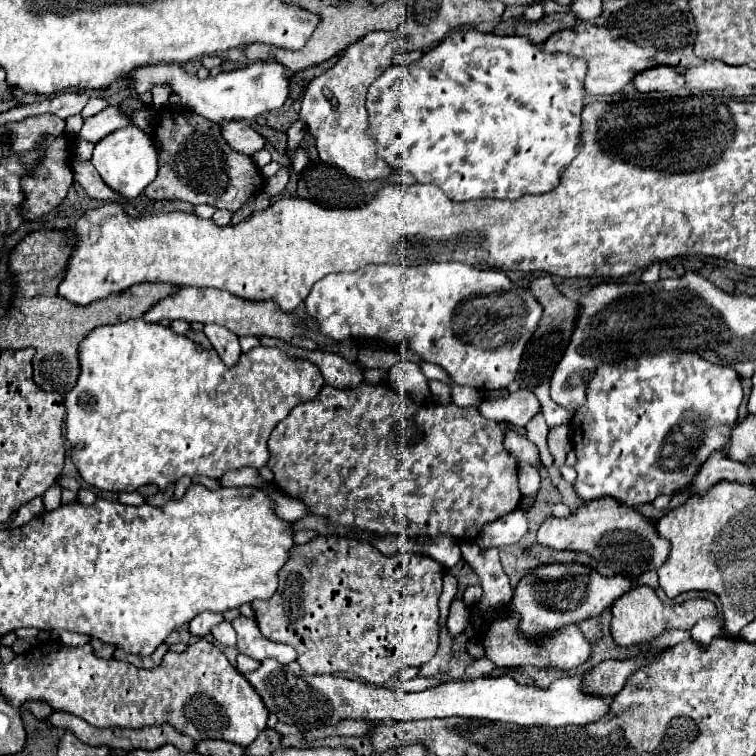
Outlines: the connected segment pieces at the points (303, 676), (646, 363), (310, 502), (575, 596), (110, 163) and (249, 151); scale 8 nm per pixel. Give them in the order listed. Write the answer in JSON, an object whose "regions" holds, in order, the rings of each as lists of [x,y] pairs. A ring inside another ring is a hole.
{"regions":[[[[274,657],[262,659],[260,667],[256,671],[250,671],[244,675],[254,691],[262,697],[264,705],[270,713],[278,717],[278,721],[288,725],[300,725],[304,729],[318,729],[324,725],[338,723],[342,719],[370,719],[370,721],[414,721],[414,719],[432,719],[432,717],[470,717],[470,719],[488,719],[488,721],[500,721],[500,723],[518,723],[518,725],[538,725],[538,727],[564,727],[564,725],[586,725],[596,721],[598,717],[604,717],[608,713],[608,707],[612,703],[612,697],[594,697],[580,691],[580,683],[584,675],[568,675],[558,681],[554,681],[548,689],[538,689],[532,685],[518,685],[512,677],[500,675],[500,677],[474,677],[474,679],[450,679],[438,687],[426,689],[426,691],[406,691],[396,689],[390,691],[386,687],[374,687],[370,683],[358,681],[358,679],[344,679],[336,675],[308,675],[300,669],[296,661],[282,665]]],[[[662,349],[654,355],[642,355],[636,359],[598,363],[586,389],[586,401],[576,409],[570,423],[578,471],[574,481],[576,495],[584,501],[608,495],[620,505],[638,507],[652,503],[662,493],[678,493],[692,483],[700,465],[704,465],[714,451],[728,445],[730,431],[738,421],[742,397],[742,379],[732,367],[710,363],[694,351]],[[692,441],[698,441],[696,449],[692,449]]],[[[362,381],[358,387],[352,389],[338,389],[338,387],[322,387],[316,399],[304,401],[298,407],[292,409],[292,413],[278,423],[278,427],[272,431],[268,447],[272,451],[272,457],[268,461],[268,467],[274,471],[274,483],[286,491],[290,497],[302,499],[310,513],[324,515],[330,519],[332,533],[346,537],[348,529],[364,529],[368,533],[376,535],[396,535],[406,533],[412,537],[436,537],[436,535],[454,535],[456,539],[476,539],[480,535],[482,527],[486,523],[496,521],[498,517],[506,515],[508,511],[514,511],[522,499],[522,493],[518,489],[518,461],[504,449],[504,429],[500,423],[484,419],[478,411],[478,407],[458,407],[454,403],[448,405],[434,405],[434,403],[416,403],[412,395],[408,395],[404,389],[392,387],[392,383],[366,383]]],[[[544,565],[522,577],[518,583],[510,609],[522,615],[520,627],[528,637],[540,637],[546,631],[554,631],[562,625],[598,617],[606,607],[632,589],[632,579],[626,575],[602,577],[584,565]]],[[[128,125],[128,127],[116,129],[114,133],[106,135],[102,141],[96,143],[92,165],[96,167],[96,171],[100,173],[100,177],[108,187],[118,191],[126,199],[134,199],[140,193],[144,193],[144,189],[158,175],[158,151],[156,151],[154,139],[148,133],[144,133],[134,125]]],[[[220,121],[220,131],[226,143],[244,155],[252,157],[264,147],[264,137],[246,125],[246,121]]]]}

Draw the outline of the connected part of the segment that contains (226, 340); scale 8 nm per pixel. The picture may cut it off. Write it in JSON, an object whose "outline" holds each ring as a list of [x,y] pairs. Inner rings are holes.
{"outline":[[[204,325],[204,333],[206,337],[210,339],[212,347],[218,351],[220,359],[228,365],[234,365],[240,357],[240,343],[238,343],[238,337],[228,329],[228,327],[222,327],[222,325]]]}

